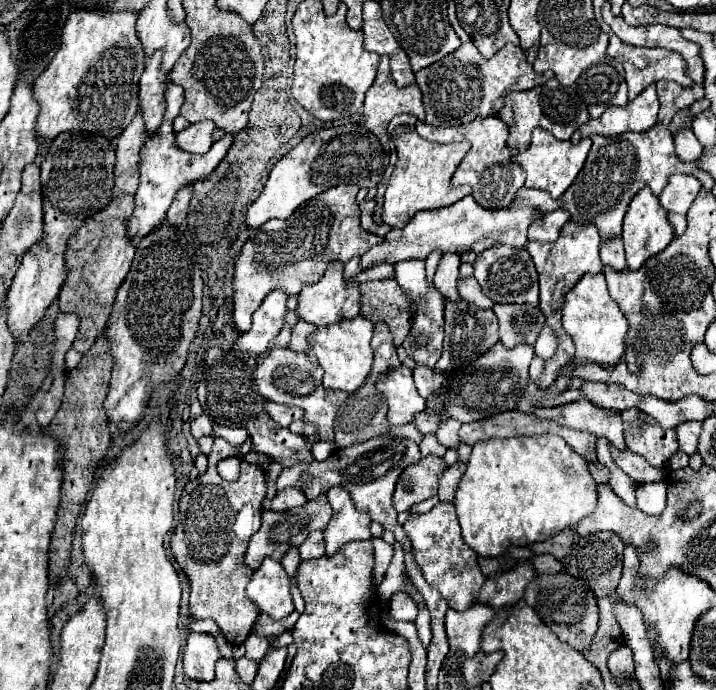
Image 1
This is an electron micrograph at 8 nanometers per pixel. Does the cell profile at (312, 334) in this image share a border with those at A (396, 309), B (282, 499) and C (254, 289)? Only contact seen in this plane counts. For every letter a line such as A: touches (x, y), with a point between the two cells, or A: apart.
A: touches (367, 318)
B: apart
C: apart

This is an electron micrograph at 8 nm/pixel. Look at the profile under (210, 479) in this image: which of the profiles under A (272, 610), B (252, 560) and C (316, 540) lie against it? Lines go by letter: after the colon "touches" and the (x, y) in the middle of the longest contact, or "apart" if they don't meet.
A: touches (248, 597)
B: touches (248, 543)
C: apart

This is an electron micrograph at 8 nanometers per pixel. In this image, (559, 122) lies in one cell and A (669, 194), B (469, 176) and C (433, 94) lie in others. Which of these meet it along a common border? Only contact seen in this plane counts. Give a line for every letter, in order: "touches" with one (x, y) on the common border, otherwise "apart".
A: apart
B: touches (508, 132)
C: touches (522, 90)

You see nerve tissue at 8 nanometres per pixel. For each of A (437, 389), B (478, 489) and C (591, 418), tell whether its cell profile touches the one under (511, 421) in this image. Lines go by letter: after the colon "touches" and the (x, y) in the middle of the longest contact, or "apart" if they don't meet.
A: touches (489, 416)
B: touches (518, 436)
C: touches (552, 420)

